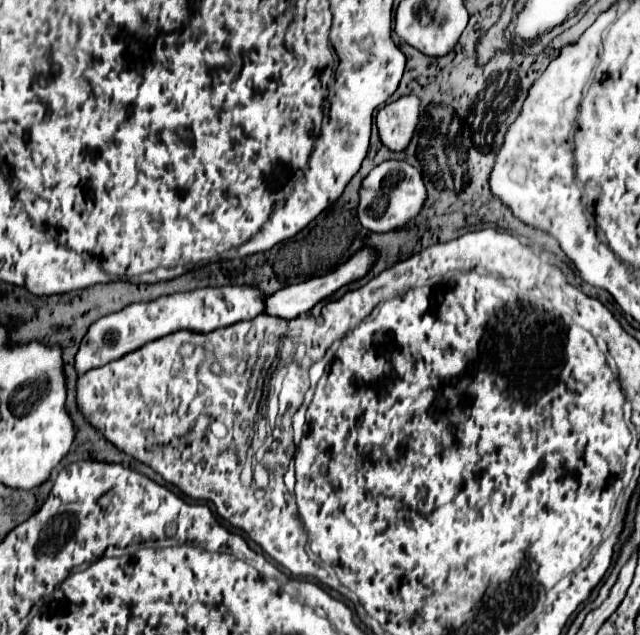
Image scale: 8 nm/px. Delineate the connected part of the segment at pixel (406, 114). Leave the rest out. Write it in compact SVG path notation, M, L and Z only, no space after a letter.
M405 95L379 109L375 117L379 139L389 151L401 153L409 147L419 125L419 105L417 95Z

